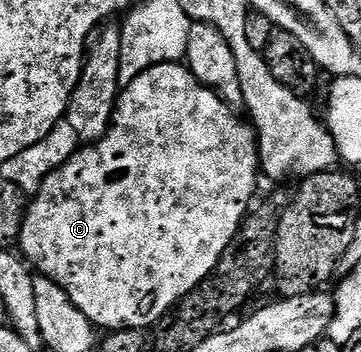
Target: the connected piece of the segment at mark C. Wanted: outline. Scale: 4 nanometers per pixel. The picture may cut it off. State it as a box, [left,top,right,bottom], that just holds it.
[19,63,259,329]

